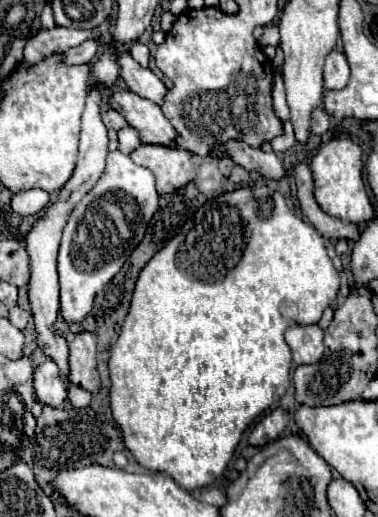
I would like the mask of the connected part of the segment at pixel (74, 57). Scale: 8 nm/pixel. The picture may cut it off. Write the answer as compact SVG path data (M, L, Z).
M89 38L85 40L81 46L75 46L75 48L69 48L65 52L65 64L69 66L75 66L75 64L85 64L85 62L91 62L91 58L95 56L99 48L99 40L97 38Z

